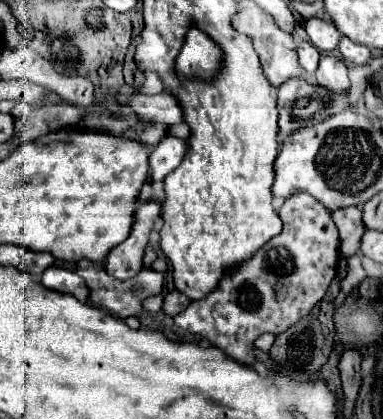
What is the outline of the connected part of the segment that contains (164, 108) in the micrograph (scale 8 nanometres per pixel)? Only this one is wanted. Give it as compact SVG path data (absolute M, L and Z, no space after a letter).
M161 92L157 96L135 94L135 98L129 98L129 102L131 110L149 122L165 122L169 126L183 122L183 110L171 92Z

